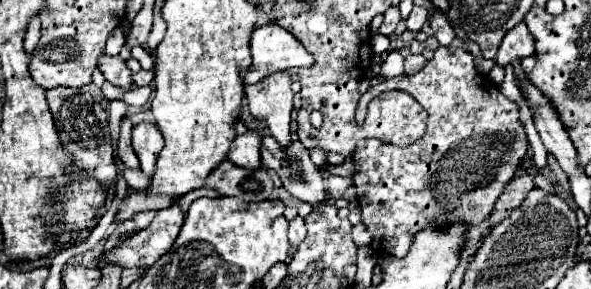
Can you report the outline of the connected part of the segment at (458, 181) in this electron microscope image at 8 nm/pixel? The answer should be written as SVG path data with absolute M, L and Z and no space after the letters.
M440 47L434 57L424 65L422 71L414 75L400 75L386 79L374 87L370 87L358 101L356 109L356 123L362 123L366 117L366 105L382 91L400 89L412 95L422 109L428 113L426 133L408 147L394 147L378 139L362 139L354 149L354 187L358 191L358 203L362 211L362 221L366 227L394 227L394 237L388 239L374 239L372 249L380 253L388 253L394 257L404 257L412 245L414 235L426 223L452 223L452 221L466 221L468 227L482 223L502 189L510 183L516 167L522 163L528 151L528 137L524 125L518 115L518 105L504 97L498 87L488 81L488 77L480 75L474 67L474 57L464 49L450 51L448 47Z

